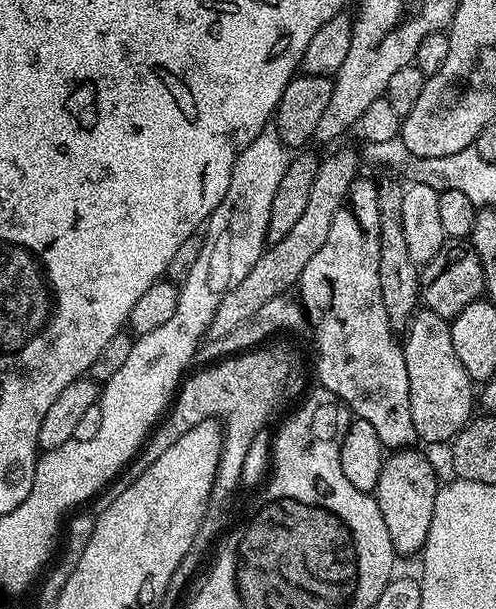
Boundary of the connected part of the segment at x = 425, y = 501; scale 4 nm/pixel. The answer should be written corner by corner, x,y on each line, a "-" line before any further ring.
404,447
388,452
373,494
381,519
385,519
385,527
389,527
389,539
399,555
422,554
429,535
429,523
433,523
433,503
441,484
440,478
435,478
430,459
417,450
415,447

